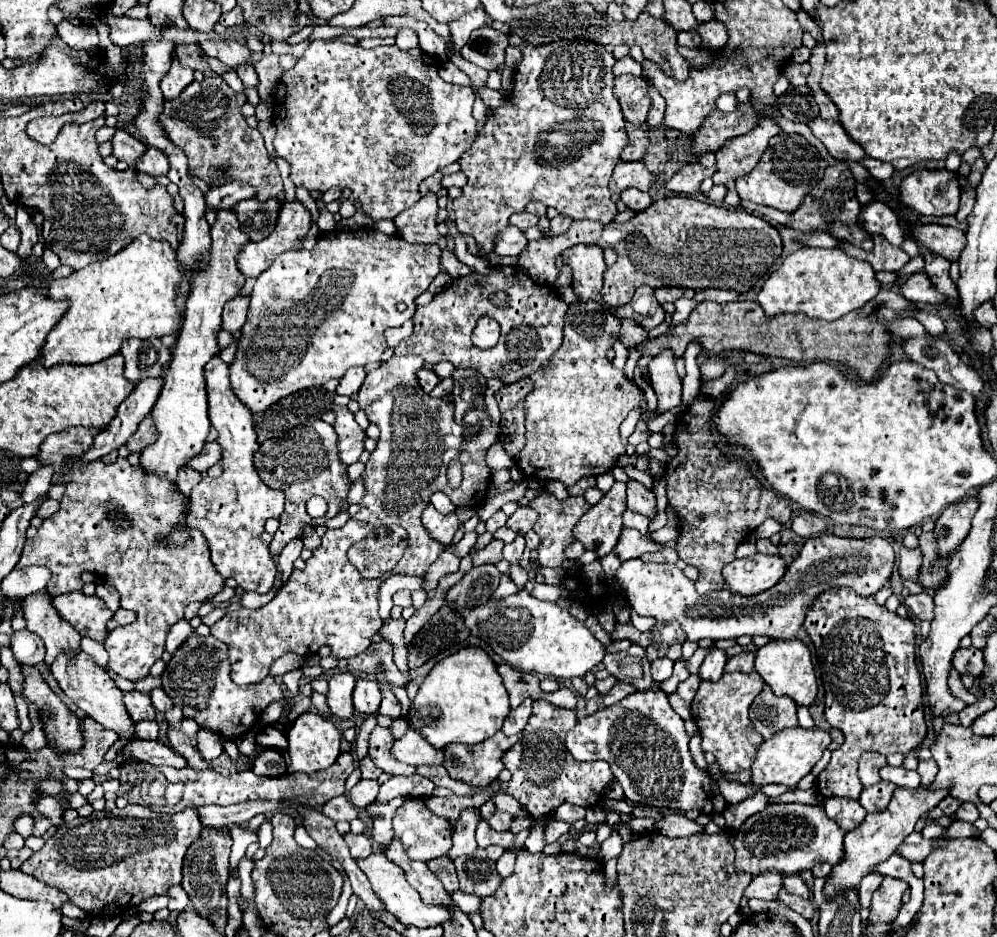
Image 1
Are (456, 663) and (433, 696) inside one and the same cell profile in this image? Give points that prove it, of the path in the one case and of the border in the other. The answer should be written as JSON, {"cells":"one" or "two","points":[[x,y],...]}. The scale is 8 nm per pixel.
{"cells":"one","points":[[446,683]]}

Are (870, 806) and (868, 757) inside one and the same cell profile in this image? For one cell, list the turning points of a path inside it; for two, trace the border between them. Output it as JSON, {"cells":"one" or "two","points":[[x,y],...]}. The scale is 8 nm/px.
{"cells":"two","points":[[864,788],[868,788],[873,784],[877,784],[877,782],[880,782],[882,779]]}

